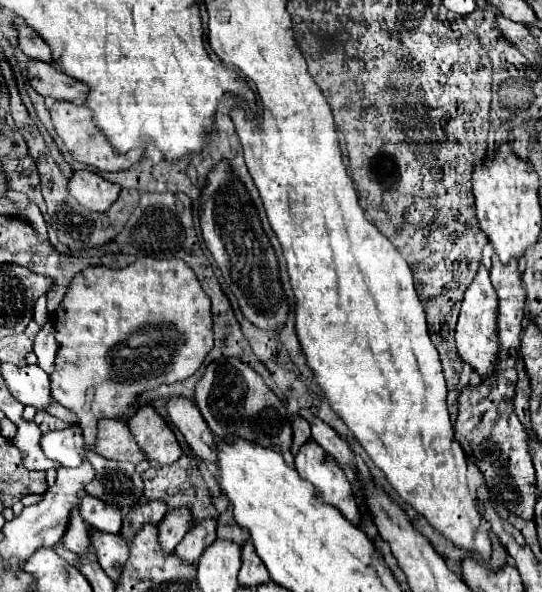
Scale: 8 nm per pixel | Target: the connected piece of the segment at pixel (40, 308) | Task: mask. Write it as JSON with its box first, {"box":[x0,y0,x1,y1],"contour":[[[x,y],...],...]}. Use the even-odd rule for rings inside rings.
{"box":[33,295,49,325],"contour":[[[41,295],[35,303],[35,317],[33,317],[39,325],[45,325],[49,321],[49,315],[47,315],[47,295]]]}

